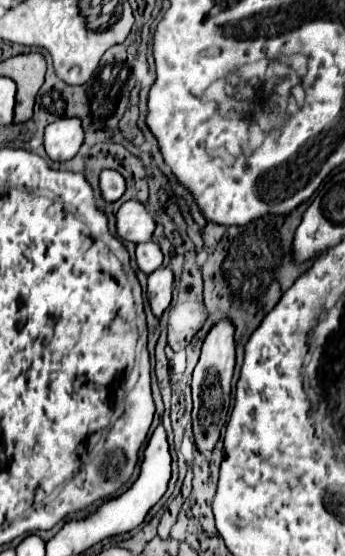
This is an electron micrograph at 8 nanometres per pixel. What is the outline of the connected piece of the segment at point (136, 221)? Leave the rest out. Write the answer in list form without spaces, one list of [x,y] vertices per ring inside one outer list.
[[[128,200],[120,206],[118,214],[118,234],[124,240],[130,240],[134,244],[148,242],[158,226],[154,214],[148,210],[146,204],[138,200]]]

